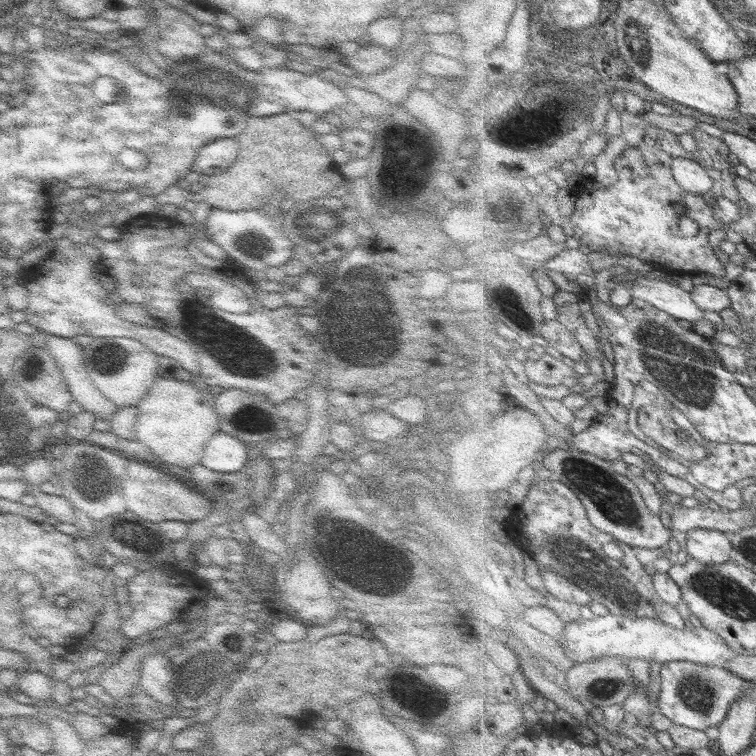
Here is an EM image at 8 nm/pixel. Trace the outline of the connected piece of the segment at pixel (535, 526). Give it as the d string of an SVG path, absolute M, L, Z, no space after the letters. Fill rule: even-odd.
M536 478L522 491L526 504L522 501L520 504L522 510L510 520L510 526L516 526L516 538L520 538L520 546L524 546L524 550L532 550L532 554L536 554L536 558L540 562L544 562L544 566L548 566L548 570L556 570L558 574L572 578L576 584L580 584L584 590L588 590L594 600L604 604L614 614L632 618L656 618L679 629L688 627L688 621L682 618L678 608L668 604L659 595L653 573L646 570L646 566L636 556L635 549L629 548L612 534L607 534L606 531L596 527L588 516L583 499L575 490L556 478L553 481L540 481ZM606 544L618 545L618 548L624 553L624 557L618 560L610 558L606 552Z

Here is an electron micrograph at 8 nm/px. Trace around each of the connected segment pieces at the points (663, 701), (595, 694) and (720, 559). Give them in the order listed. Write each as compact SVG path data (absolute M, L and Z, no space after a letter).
M669 662L661 668L662 690L659 696L660 711L675 724L686 726L694 730L704 731L712 726L719 727L727 720L732 705L743 696L744 692L752 690L752 682L740 678L724 667L706 666L696 662Z
M608 656L602 659L594 659L580 665L576 663L567 674L567 682L580 700L592 701L600 708L612 706L612 704L624 705L628 698L635 696L641 686L634 673L632 673L629 659L619 656Z
M696 529L687 534L686 551L706 565L728 563L734 549L731 535L720 530Z

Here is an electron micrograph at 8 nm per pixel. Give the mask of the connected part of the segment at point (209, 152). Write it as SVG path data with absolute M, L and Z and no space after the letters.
M238 137L219 138L210 142L198 151L195 160L195 176L209 178L216 174L222 174L236 162L238 156Z

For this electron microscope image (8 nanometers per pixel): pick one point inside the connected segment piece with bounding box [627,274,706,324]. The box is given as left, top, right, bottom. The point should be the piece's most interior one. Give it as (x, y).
(671, 298)

